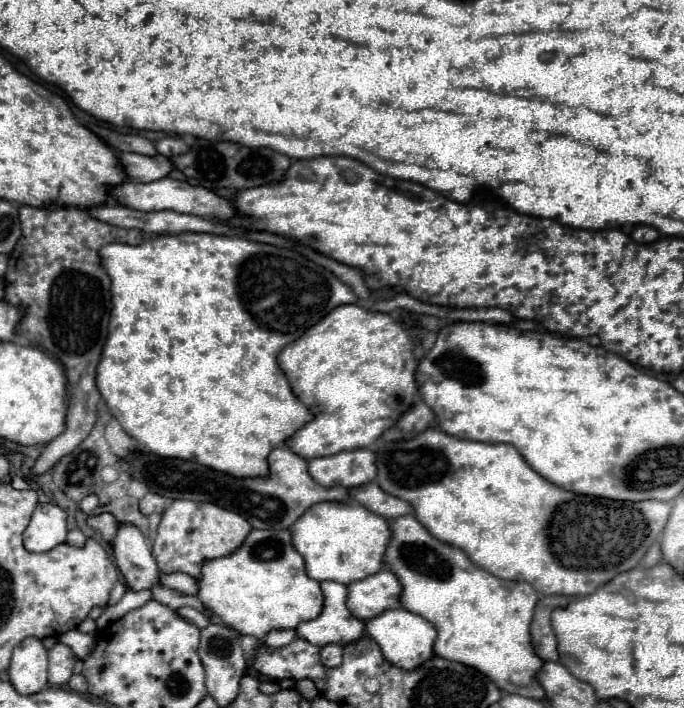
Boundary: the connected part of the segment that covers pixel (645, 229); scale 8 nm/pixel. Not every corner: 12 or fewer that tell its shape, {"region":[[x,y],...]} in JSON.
{"region":[[636,225],[632,239],[636,243],[652,243],[660,233],[650,225]]}

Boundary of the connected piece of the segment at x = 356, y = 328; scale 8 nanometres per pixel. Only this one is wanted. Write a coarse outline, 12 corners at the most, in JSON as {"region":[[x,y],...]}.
{"region":[[340,305],[278,365],[316,415],[304,459],[362,449],[412,409],[416,339]]}

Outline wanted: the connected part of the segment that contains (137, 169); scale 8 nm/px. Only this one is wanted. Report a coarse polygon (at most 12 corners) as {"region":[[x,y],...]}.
{"region":[[120,153],[128,179],[158,181],[174,169],[164,155]]}

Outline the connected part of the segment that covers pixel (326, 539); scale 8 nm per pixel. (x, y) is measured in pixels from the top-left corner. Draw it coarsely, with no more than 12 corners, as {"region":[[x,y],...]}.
{"region":[[316,503],[292,543],[316,581],[354,583],[384,567],[388,519]]}

